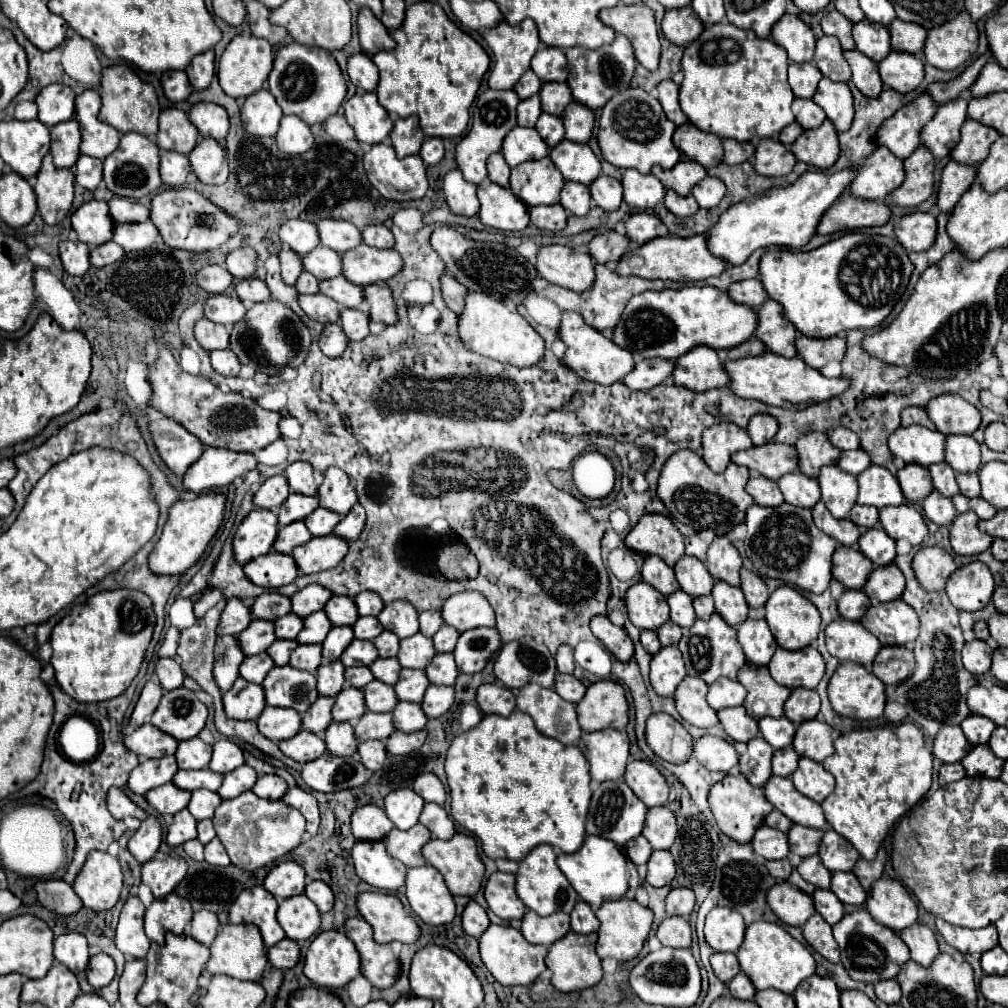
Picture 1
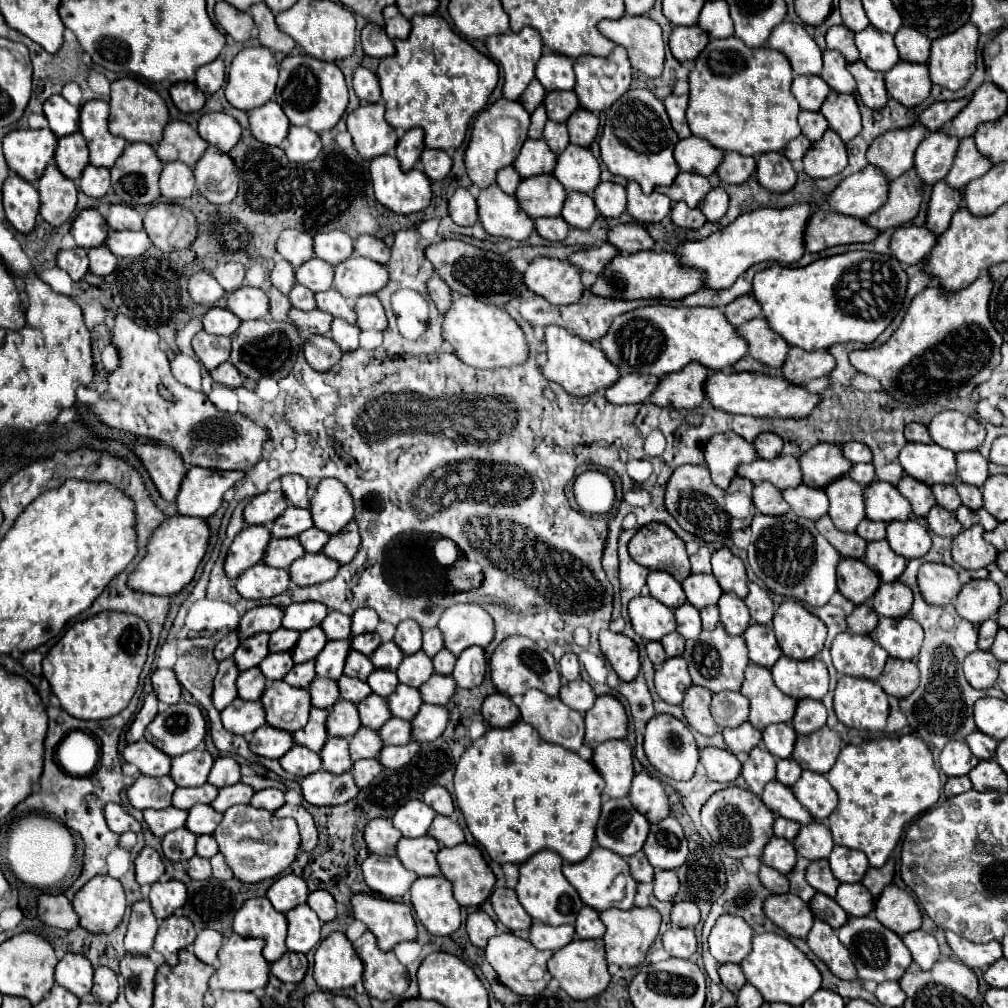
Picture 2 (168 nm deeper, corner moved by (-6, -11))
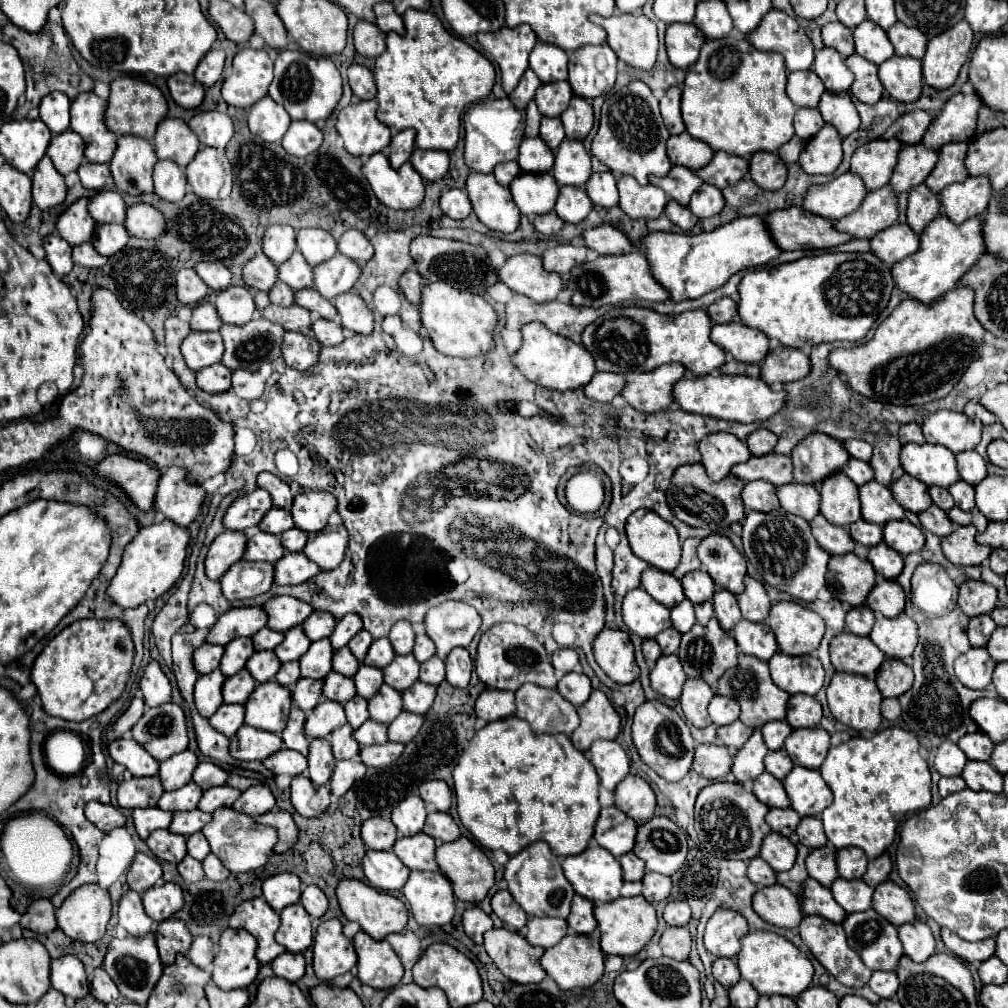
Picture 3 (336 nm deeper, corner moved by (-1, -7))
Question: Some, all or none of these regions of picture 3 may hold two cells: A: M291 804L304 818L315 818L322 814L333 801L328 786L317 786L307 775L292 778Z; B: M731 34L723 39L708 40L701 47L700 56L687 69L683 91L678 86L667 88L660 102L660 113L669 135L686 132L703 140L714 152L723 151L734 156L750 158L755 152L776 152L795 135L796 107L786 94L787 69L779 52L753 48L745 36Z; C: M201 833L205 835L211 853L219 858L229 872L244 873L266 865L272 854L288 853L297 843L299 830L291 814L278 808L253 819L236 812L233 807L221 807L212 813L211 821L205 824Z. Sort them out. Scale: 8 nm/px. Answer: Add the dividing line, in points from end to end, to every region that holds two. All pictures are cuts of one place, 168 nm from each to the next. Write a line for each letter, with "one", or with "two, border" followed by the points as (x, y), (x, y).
A: one
B: two, border (682, 91), (679, 106), (682, 122), (686, 130)
C: two, border (254, 821), (271, 826), (274, 829), (277, 838), (272, 847), (271, 851), (273, 853)

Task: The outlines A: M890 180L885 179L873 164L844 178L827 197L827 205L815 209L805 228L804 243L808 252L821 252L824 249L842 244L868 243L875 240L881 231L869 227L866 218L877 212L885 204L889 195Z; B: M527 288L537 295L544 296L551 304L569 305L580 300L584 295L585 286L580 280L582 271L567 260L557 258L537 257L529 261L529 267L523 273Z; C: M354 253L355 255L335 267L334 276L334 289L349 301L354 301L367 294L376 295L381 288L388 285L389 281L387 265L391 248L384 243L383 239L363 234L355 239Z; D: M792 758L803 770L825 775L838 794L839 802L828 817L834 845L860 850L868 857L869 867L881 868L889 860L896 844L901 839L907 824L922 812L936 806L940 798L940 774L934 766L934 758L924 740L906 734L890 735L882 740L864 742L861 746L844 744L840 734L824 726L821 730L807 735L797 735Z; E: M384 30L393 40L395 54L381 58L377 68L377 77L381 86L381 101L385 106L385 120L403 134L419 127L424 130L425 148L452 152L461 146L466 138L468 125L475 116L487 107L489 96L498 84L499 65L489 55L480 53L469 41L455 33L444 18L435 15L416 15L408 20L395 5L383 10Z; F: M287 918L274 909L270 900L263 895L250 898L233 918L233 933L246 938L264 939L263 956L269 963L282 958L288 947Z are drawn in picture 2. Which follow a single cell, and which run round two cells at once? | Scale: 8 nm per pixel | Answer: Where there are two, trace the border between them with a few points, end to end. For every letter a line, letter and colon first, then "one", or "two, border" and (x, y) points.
A: two, border (827, 205), (845, 215), (854, 215), (865, 220)
B: one
C: two, border (355, 255), (367, 257), (386, 265)
D: two, border (844, 744), (839, 749), (835, 762), (825, 775)
E: two, border (411, 20), (410, 30), (406, 37), (393, 40)
F: one

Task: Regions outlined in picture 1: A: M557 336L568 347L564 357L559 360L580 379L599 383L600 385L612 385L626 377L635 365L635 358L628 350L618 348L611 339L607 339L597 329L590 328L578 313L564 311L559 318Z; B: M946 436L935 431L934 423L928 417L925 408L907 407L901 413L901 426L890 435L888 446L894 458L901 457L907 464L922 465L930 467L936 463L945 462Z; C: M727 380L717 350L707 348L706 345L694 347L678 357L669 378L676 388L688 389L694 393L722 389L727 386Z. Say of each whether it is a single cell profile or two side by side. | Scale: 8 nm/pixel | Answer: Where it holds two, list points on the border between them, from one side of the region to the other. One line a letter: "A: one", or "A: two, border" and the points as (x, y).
A: one
B: two, border (901, 426), (921, 425), (934, 430)
C: one

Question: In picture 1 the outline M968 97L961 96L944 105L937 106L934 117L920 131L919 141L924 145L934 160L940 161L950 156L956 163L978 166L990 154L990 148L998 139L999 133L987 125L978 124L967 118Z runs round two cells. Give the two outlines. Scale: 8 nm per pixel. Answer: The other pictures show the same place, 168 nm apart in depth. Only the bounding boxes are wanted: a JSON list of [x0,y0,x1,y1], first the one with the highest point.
[[919,96,968,160],[949,118,998,167]]

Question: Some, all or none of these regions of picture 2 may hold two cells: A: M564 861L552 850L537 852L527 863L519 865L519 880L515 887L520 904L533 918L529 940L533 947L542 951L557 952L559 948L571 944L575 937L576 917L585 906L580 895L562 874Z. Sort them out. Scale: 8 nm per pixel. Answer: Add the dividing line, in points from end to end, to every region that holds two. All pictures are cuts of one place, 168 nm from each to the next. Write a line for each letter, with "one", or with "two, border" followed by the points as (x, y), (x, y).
A: two, border (533, 921), (539, 920), (551, 925), (568, 923), (574, 927)

